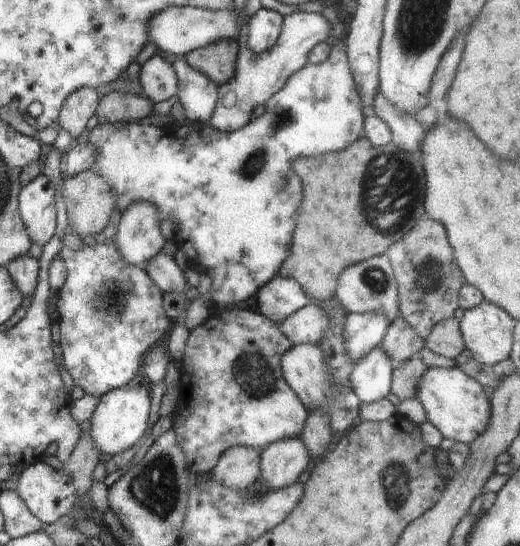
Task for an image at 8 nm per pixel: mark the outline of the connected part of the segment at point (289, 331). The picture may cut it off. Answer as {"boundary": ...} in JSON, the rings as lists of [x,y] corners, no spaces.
{"boundary":[[[312,302],[302,309],[294,312],[290,318],[279,324],[284,330],[284,336],[292,344],[320,344],[322,336],[326,336],[326,328],[330,324],[328,312],[323,304]]]}

